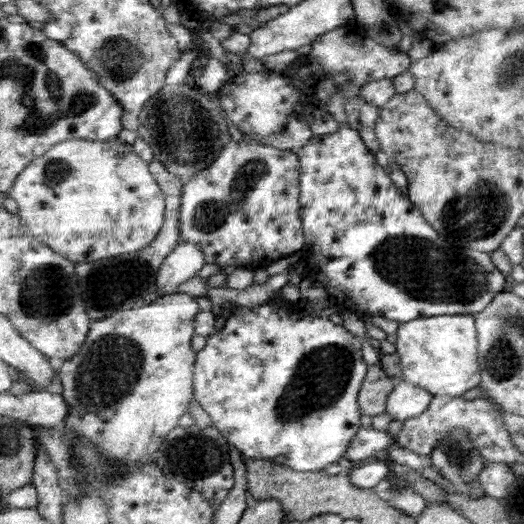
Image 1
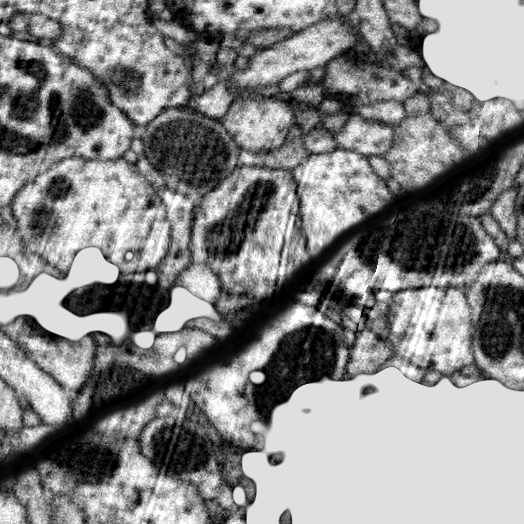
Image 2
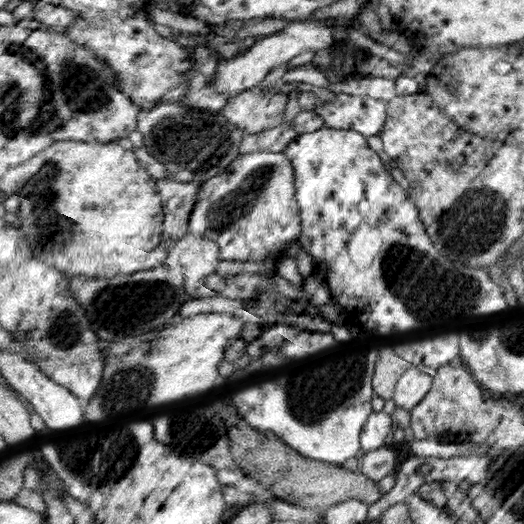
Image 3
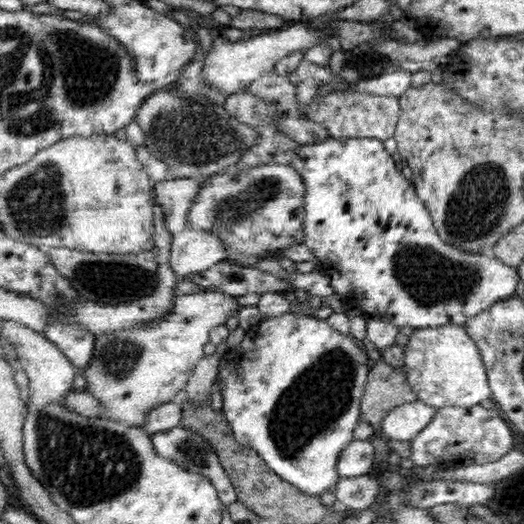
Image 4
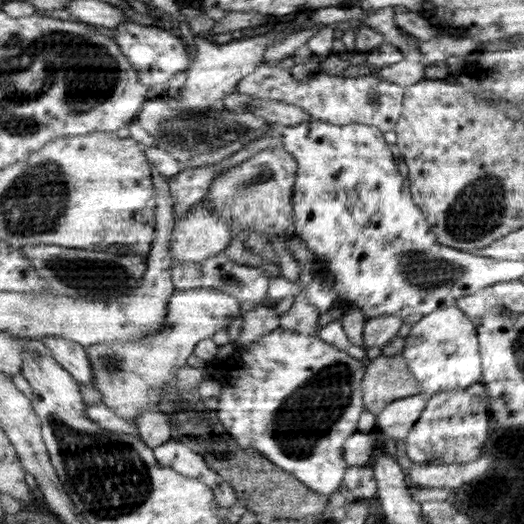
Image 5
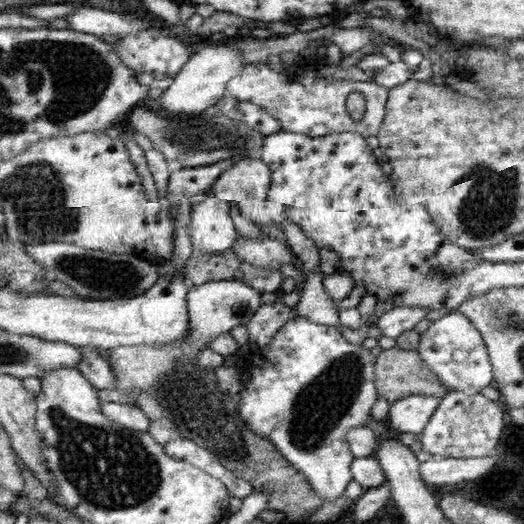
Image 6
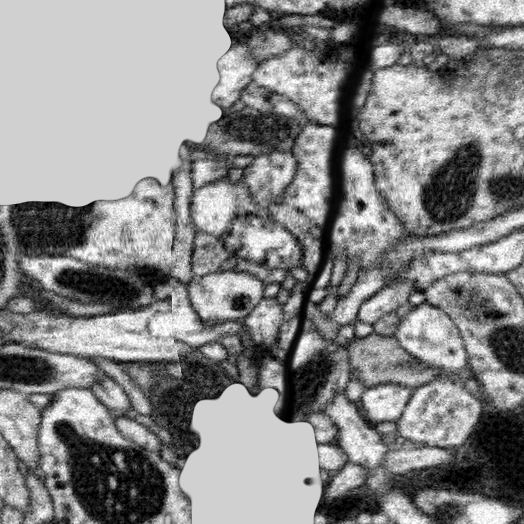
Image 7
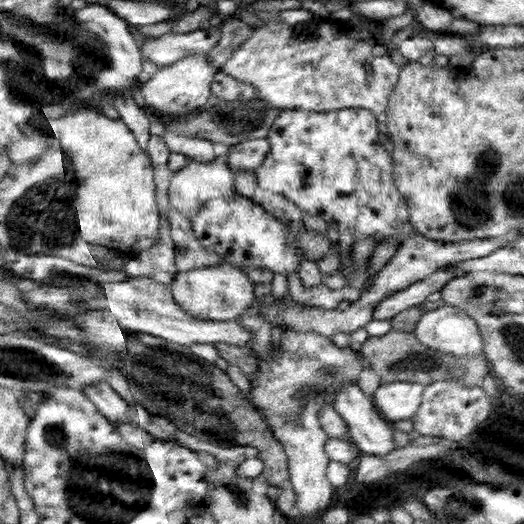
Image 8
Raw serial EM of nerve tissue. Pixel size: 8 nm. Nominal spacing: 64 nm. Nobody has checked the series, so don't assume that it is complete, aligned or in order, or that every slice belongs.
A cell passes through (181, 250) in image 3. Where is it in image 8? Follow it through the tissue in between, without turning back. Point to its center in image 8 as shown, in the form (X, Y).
(189, 186)

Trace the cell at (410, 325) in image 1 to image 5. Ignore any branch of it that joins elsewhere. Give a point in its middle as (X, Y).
(443, 348)

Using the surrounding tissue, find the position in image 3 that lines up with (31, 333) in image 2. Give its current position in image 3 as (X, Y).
(41, 348)

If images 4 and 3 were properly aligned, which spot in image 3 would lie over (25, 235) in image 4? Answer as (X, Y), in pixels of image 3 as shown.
(39, 254)

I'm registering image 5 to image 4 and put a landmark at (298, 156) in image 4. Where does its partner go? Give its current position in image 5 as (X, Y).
(292, 137)

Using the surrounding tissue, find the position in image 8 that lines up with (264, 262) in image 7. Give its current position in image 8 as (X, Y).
(248, 256)

